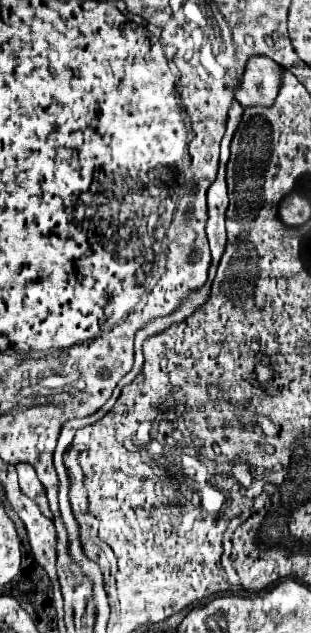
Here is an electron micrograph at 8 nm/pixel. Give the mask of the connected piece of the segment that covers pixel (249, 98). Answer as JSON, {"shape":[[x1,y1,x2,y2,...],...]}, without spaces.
{"shape":[[253,56,247,62,243,86,239,86,237,102,243,108,251,106,273,106,281,88,283,68,263,56]]}

